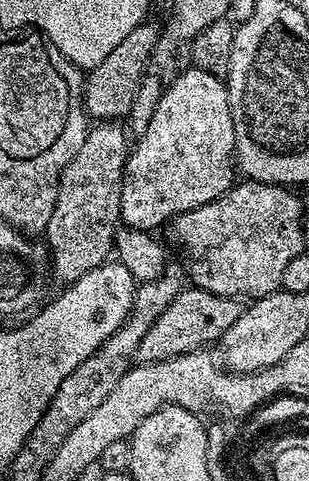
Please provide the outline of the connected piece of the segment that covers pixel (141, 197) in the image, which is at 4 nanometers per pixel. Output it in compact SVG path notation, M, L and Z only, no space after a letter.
M194 67L186 69L173 83L167 86L167 90L161 95L161 103L157 103L157 111L153 111L153 119L149 127L134 142L133 148L128 152L127 162L123 168L123 190L121 191L121 211L119 216L122 224L129 229L141 229L144 231L155 231L158 225L166 226L171 218L181 215L185 211L193 211L197 207L209 204L231 188L237 177L237 166L235 163L235 132L233 131L233 115L229 107L229 95L224 78L209 75L209 71L201 71Z

